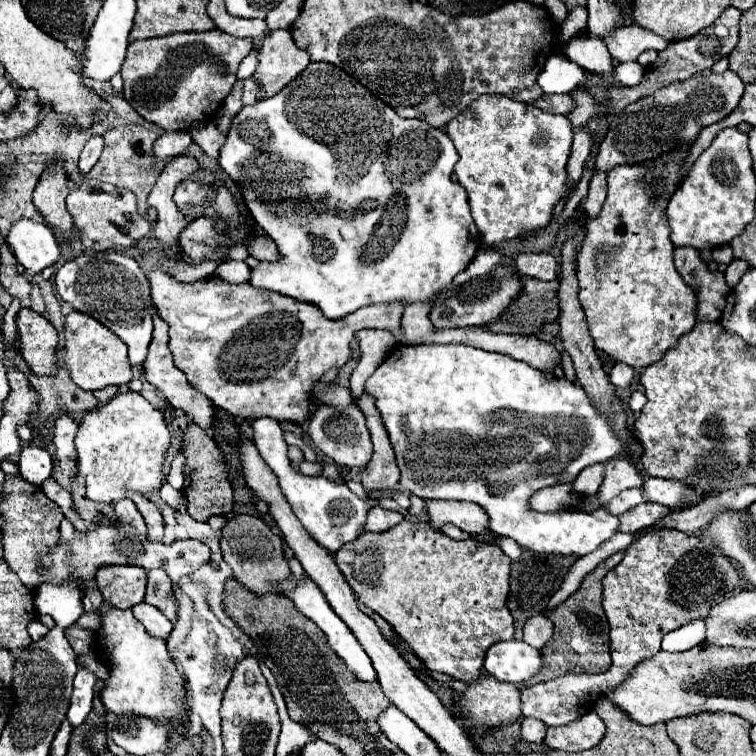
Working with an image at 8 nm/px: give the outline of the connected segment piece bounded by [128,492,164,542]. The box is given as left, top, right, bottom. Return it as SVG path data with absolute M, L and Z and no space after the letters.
M132 492L132 496L128 496L136 508L140 510L140 514L144 516L146 520L146 526L148 526L148 540L152 542L162 542L162 536L164 536L164 520L162 520L162 514L158 512L158 508L146 498L146 496L136 496Z

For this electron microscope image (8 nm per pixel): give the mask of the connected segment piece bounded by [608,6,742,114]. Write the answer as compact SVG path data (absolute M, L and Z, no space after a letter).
M732 6L726 8L722 12L722 16L712 26L704 28L704 32L698 32L696 36L680 40L680 42L672 42L666 50L658 52L656 64L648 66L648 70L644 74L644 80L640 84L632 86L632 88L614 88L614 86L610 86L608 88L608 100L610 100L608 112L610 114L618 114L628 104L632 104L632 102L636 102L636 100L640 100L644 96L650 96L650 94L654 94L656 90L660 90L660 88L664 88L668 84L684 82L690 76L694 76L694 74L698 74L702 70L712 68L714 62L718 62L720 58L728 56L734 50L734 46L738 44L738 20L740 20L740 16L742 16L740 10L736 10Z

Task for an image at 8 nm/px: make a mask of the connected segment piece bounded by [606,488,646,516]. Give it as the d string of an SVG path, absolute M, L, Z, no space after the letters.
M632 488L632 490L624 490L624 492L620 492L620 496L616 496L610 504L606 504L606 510L618 516L618 514L624 514L624 512L632 510L634 506L638 506L638 504L642 504L642 502L646 502L642 490Z

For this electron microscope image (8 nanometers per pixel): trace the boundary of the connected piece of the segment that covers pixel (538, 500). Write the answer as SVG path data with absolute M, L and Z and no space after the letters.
M554 484L538 490L530 498L530 508L536 512L568 512L580 510L584 496L578 494L572 484Z

